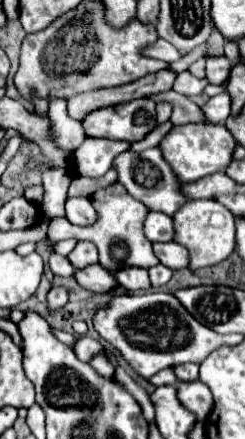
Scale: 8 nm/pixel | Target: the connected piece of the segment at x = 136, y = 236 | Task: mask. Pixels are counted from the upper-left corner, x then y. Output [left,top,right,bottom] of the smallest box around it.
[47,182,158,272]

